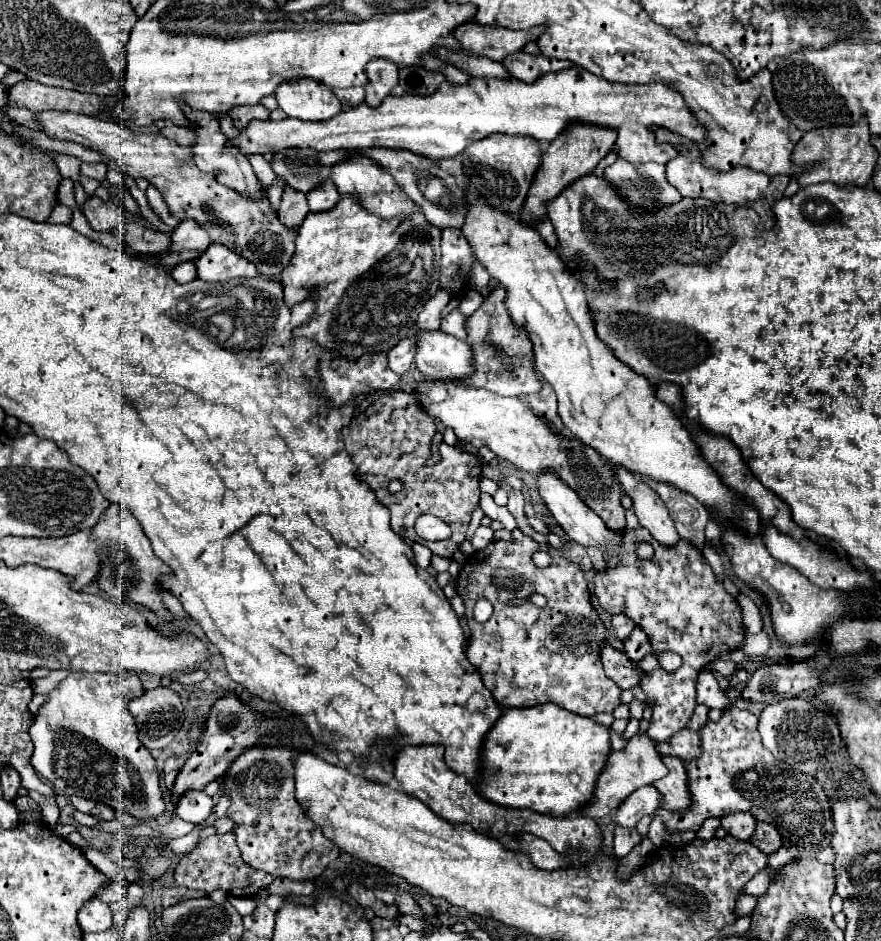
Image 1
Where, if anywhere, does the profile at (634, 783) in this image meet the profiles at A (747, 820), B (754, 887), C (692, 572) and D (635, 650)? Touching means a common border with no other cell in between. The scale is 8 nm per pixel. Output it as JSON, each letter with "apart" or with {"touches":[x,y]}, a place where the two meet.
{"A":"apart","B":"apart","C":{"touches":[651,737]},"D":"apart"}

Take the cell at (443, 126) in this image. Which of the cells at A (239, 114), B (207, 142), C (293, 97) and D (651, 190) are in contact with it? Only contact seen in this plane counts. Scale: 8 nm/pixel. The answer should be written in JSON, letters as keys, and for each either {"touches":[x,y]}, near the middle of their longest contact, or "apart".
{"A":{"touches":[253,121]},"B":{"touches":[238,148]},"C":{"touches":[314,120]},"D":{"touches":[641,162]}}

